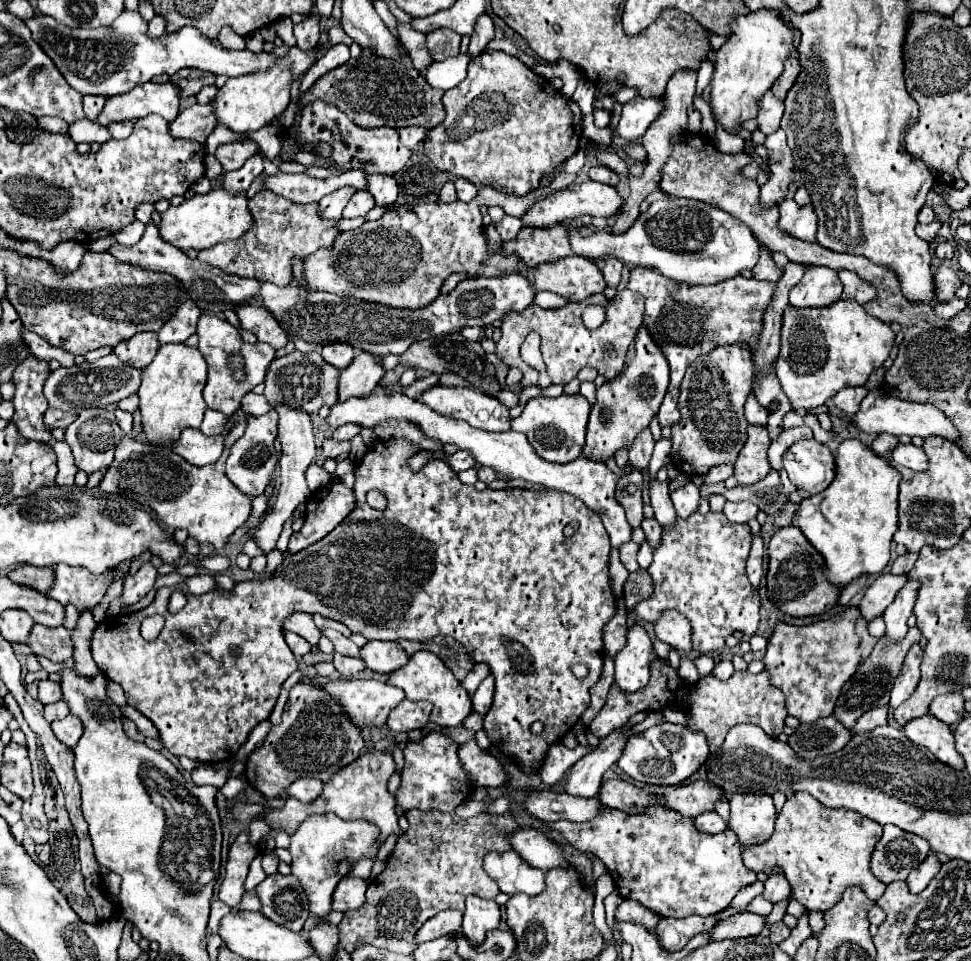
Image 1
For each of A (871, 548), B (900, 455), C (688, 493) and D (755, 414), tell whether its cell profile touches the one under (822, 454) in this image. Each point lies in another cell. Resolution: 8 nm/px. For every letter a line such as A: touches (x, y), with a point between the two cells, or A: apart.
A: touches (831, 480)
B: apart
C: apart
D: apart

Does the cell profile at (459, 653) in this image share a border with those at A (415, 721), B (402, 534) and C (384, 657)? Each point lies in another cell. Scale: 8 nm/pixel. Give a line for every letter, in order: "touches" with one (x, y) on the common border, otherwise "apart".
A: apart
B: touches (449, 637)
C: touches (402, 649)

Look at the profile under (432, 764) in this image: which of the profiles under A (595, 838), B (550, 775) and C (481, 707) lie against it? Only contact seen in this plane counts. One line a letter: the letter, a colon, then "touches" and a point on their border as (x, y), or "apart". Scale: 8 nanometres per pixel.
A: apart
B: apart
C: apart

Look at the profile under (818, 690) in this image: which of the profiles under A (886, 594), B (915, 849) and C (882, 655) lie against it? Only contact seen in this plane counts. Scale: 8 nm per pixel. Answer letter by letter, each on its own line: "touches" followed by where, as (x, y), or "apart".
A: touches (861, 614)
B: apart
C: touches (852, 675)

